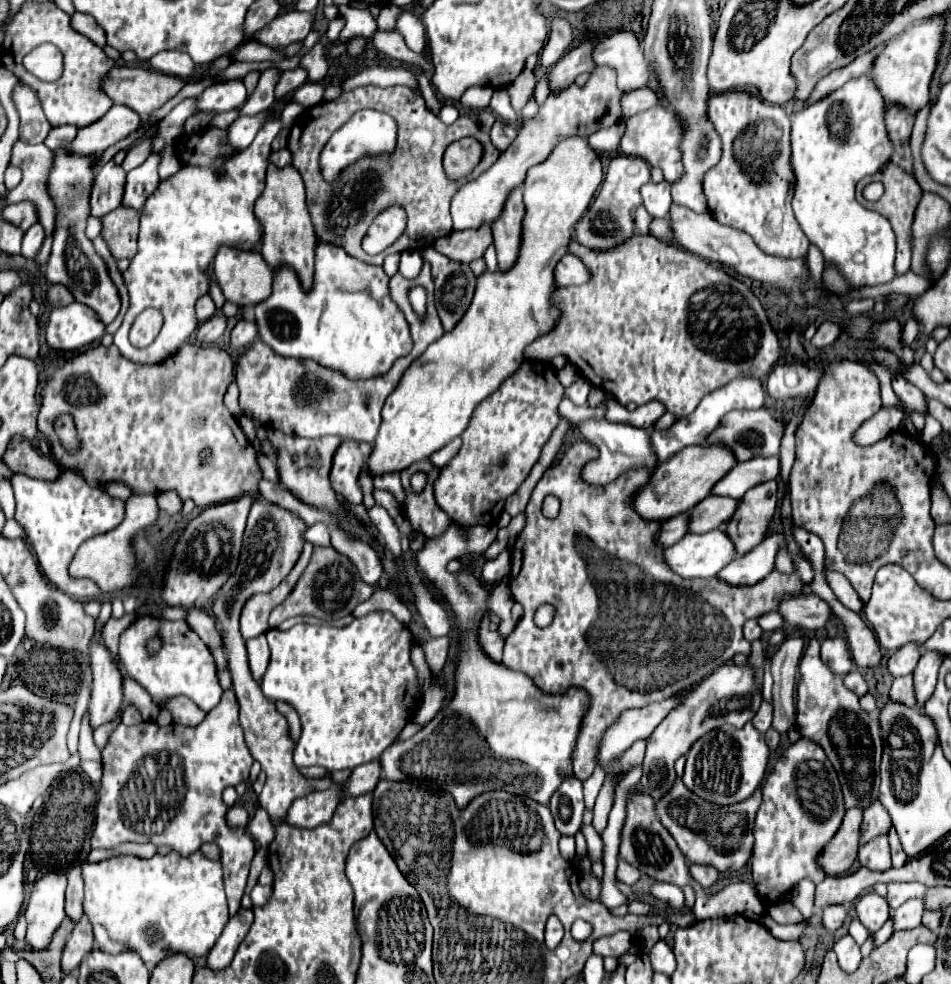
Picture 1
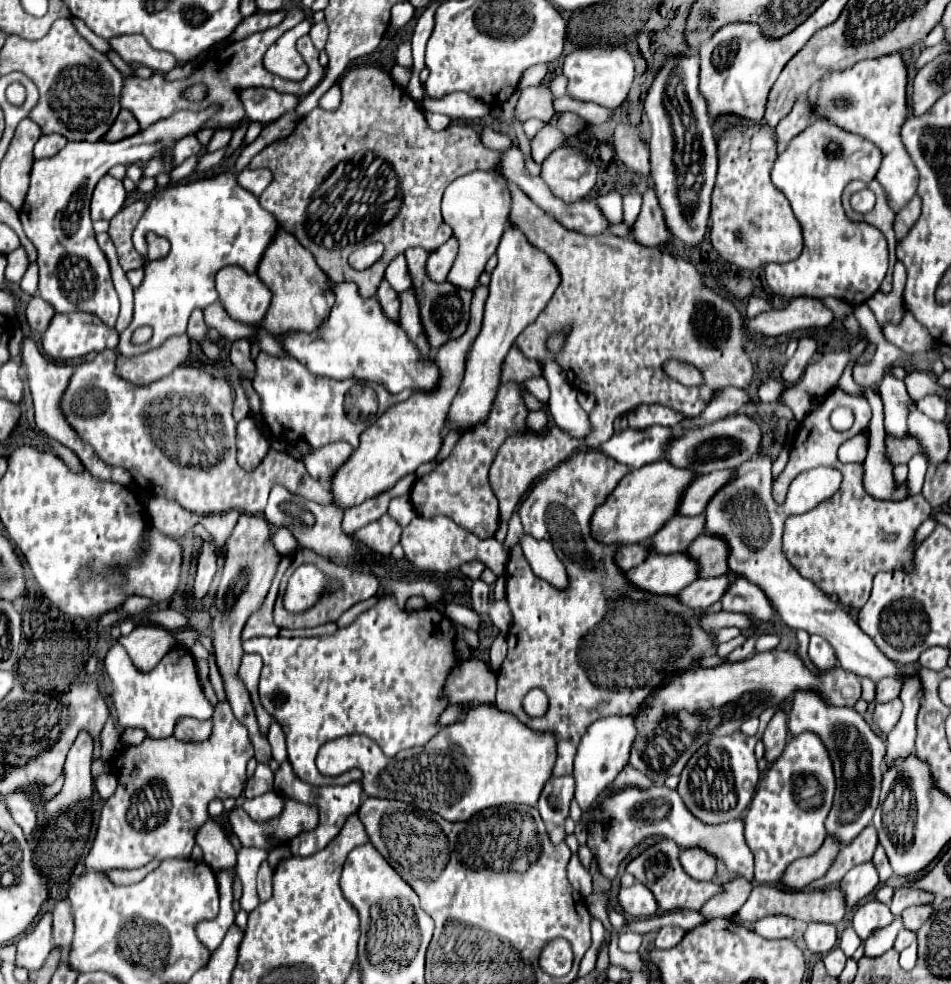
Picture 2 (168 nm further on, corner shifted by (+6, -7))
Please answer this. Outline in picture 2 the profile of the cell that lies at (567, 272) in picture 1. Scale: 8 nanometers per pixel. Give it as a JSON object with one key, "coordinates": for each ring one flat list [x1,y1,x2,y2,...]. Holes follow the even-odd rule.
{"coordinates":[[507,226,497,248,497,258,499,264,491,274,481,332,465,358,463,382,447,414,449,428,461,430,461,434,471,432,475,426,487,420,497,396,497,388,501,384,501,364,509,348,513,346,519,332,539,316,539,312,543,310,543,306,547,306,551,294,559,286,559,272,555,264,547,258,547,254,531,246,515,226]]}

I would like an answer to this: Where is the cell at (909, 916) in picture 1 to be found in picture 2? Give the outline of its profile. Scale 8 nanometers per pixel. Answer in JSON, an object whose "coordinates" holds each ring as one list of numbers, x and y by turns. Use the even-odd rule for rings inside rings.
{"coordinates":[[897,916,893,920,893,924,881,928,881,930,875,930,875,934,871,934,871,938,865,940,865,948,863,948,863,956,867,958,875,958,875,956,881,956,885,954,887,950,891,950,899,930,903,928,901,924,901,916]]}

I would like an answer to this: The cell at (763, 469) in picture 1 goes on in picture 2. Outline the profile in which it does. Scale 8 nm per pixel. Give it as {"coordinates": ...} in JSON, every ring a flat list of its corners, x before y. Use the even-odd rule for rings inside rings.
{"coordinates":[[719,470,719,472,695,476,691,480,691,486,687,486,687,490,683,490,683,502,679,502,679,514,683,514,683,516,703,514,711,496,723,484,727,484,729,478,731,478,731,470]]}

